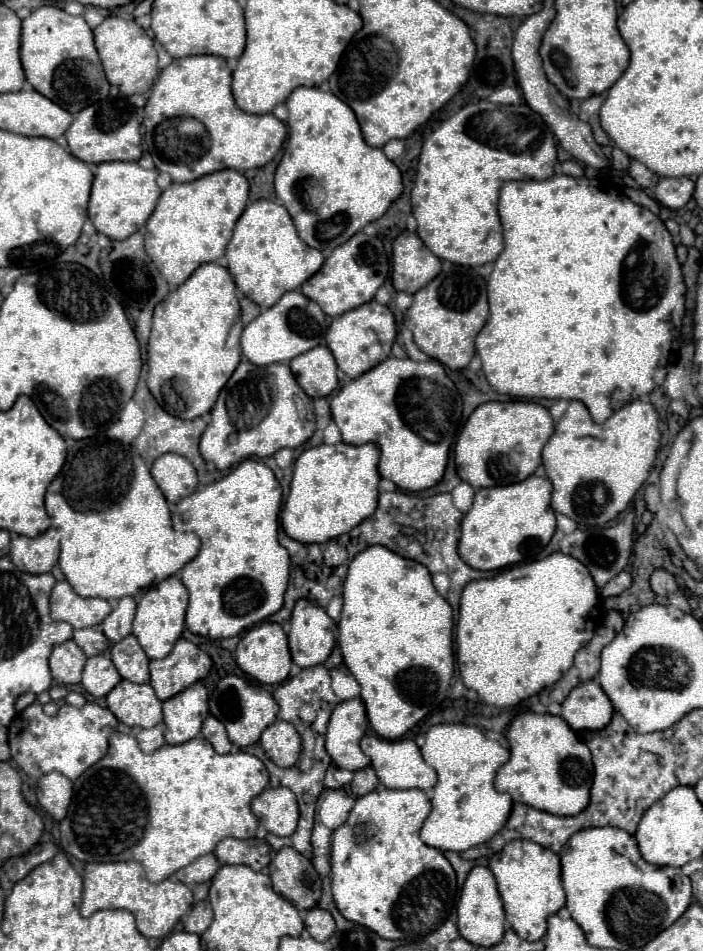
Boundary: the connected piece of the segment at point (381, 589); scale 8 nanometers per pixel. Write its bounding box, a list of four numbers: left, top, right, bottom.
[330,546,454,740]

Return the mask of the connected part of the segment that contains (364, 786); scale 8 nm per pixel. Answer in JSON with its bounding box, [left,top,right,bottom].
[350,766,378,796]

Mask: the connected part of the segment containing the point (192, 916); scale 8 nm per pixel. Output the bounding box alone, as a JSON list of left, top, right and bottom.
[184,900,212,934]

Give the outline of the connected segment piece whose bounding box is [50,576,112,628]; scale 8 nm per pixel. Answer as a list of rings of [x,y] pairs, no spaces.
[[[66,576],[64,582],[56,582],[56,586],[52,590],[52,596],[50,596],[50,614],[52,614],[52,618],[54,620],[64,620],[64,622],[72,624],[74,628],[98,626],[110,614],[110,610],[112,610],[112,606],[110,606],[108,600],[102,600],[102,598],[82,598],[78,594],[74,594],[74,590],[72,590],[70,582],[66,580]]]

